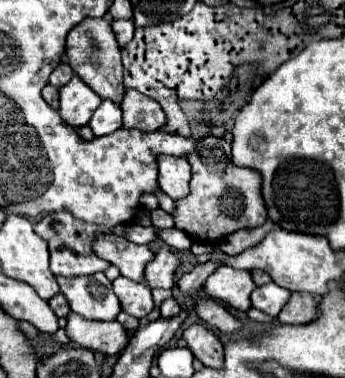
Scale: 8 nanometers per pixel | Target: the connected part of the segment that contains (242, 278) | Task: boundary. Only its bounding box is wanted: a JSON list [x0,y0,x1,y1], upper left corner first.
[204,266,256,310]

